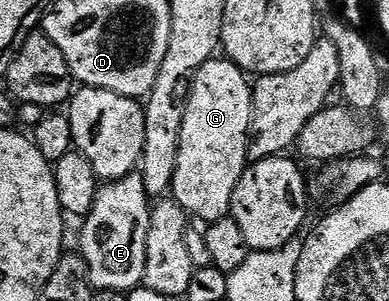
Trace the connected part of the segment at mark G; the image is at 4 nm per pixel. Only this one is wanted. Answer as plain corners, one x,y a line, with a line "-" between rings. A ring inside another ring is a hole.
216,57
211,59
205,65
201,65
201,69
195,74
195,78
191,80
191,95
187,99
187,108
185,109
185,121
181,125
181,141
179,142
179,152
177,153
177,173
171,182
171,191
175,202
180,203
183,210
188,216
204,219
204,224
210,225
216,223
219,219
228,218
231,210
231,198
233,197
233,189
237,185
237,181
242,177
244,169
249,165
247,157
247,145
249,142
249,132
251,130
251,92
252,84
249,82
248,76
239,66
232,63
226,57

